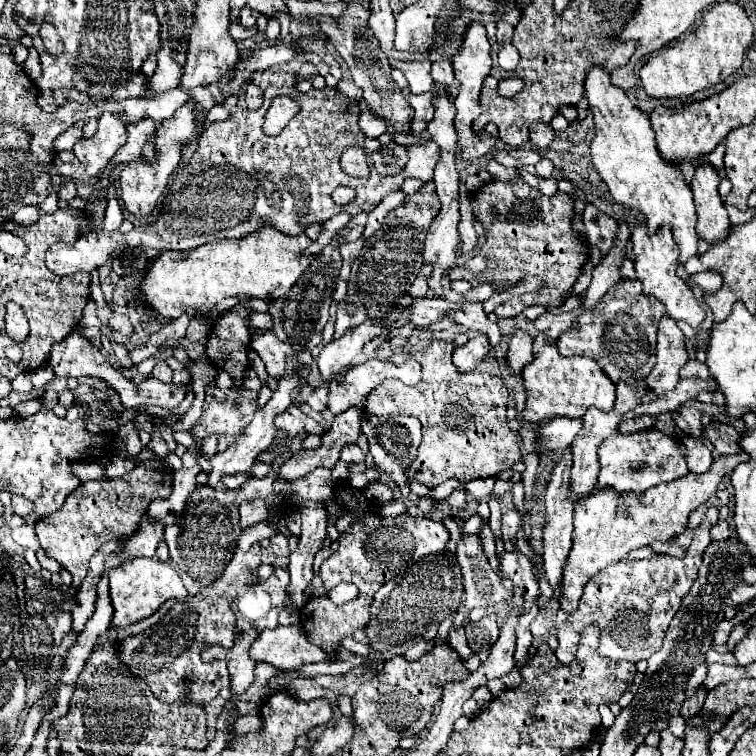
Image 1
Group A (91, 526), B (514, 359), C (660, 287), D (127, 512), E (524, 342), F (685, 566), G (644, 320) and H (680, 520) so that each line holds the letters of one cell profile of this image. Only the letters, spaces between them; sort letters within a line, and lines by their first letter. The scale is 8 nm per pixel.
A D
B E
C
F
G
H

